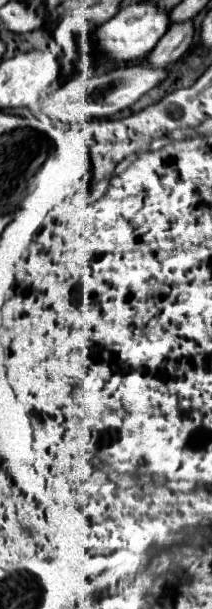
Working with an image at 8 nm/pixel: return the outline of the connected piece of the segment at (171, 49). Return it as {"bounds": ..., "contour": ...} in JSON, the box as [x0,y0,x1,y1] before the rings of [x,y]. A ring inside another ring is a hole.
{"bounds":[147,20,195,66],"contour":[[[183,20],[183,22],[171,24],[167,34],[159,40],[159,44],[147,56],[147,62],[151,66],[173,64],[175,60],[179,60],[189,50],[193,36],[195,36],[193,20]]]}

